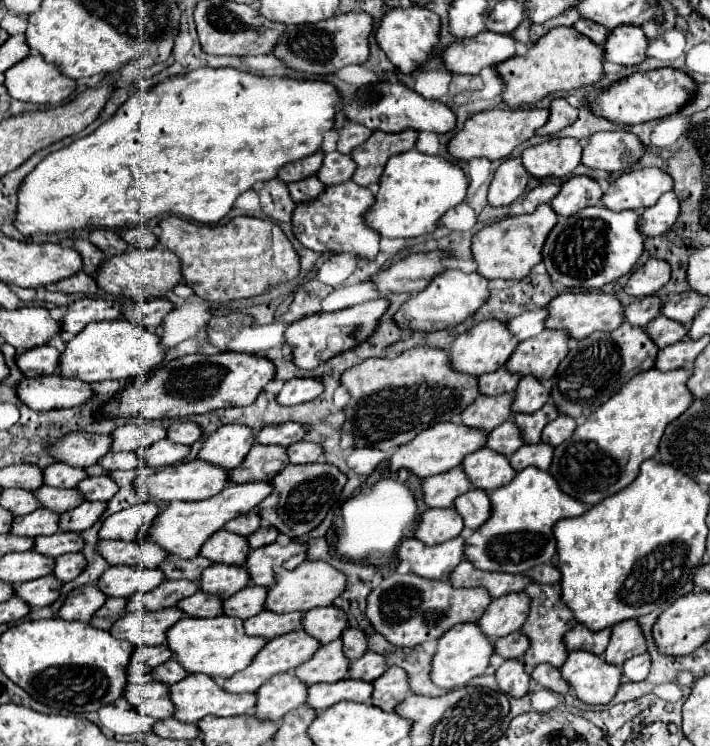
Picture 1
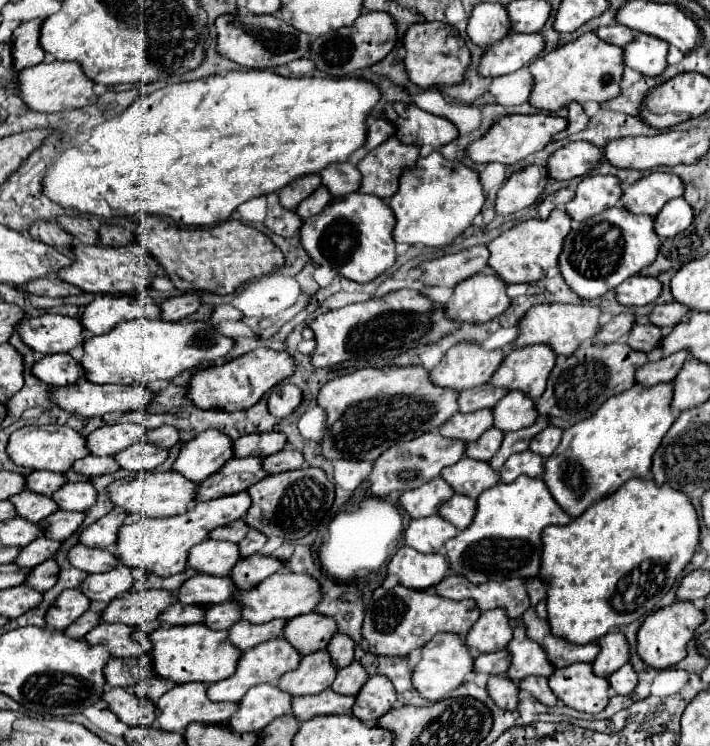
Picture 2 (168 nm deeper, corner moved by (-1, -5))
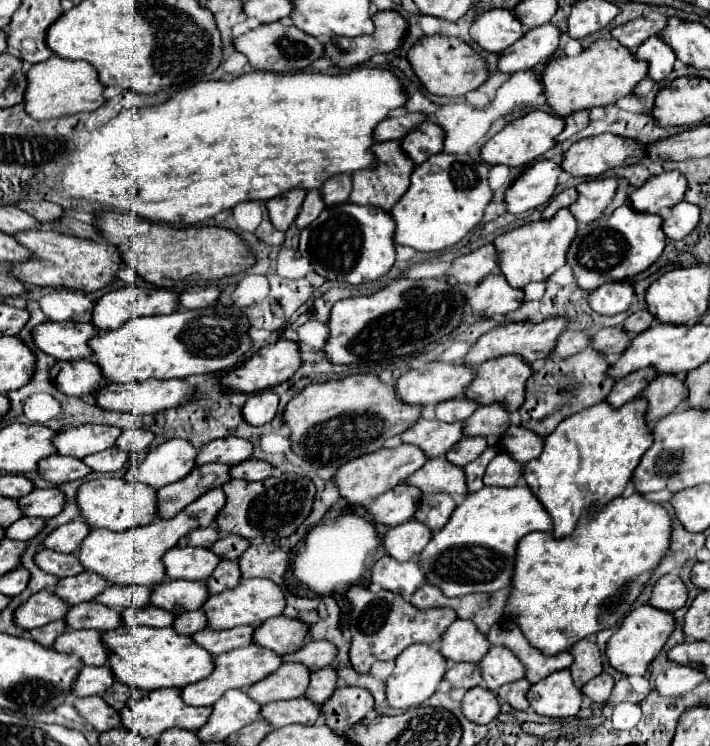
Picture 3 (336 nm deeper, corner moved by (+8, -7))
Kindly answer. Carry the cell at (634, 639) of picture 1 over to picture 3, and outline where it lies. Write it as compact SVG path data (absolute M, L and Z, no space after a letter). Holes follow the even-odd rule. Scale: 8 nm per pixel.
M590 639L578 641L570 653L574 655L574 663L570 667L572 671L572 679L578 687L586 685L590 679L594 679L596 675L602 673L602 653L598 649L598 645Z

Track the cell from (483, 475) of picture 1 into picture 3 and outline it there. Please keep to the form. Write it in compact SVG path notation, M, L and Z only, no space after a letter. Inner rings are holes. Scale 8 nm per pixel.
M444 455L432 457L422 469L418 469L408 483L420 487L424 493L448 493L466 497L466 473L462 467L446 461Z

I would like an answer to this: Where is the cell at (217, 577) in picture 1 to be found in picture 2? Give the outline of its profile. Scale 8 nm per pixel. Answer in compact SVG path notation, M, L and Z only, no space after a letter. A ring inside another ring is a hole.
M193 575L187 579L179 591L175 593L177 599L185 605L215 605L225 603L233 597L237 589L233 587L229 577L215 577L215 575Z

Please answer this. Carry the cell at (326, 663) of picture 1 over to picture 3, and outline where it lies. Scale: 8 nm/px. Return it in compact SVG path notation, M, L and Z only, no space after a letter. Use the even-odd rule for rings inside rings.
M286 661L278 671L274 671L270 677L264 681L254 683L248 689L248 695L258 701L260 705L280 701L280 699L294 699L302 697L310 685L310 671L308 667L296 663L296 661Z

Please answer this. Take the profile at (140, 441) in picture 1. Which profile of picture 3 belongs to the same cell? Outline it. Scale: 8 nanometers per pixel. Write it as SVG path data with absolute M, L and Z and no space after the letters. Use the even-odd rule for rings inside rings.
M82 425L78 429L60 431L58 437L54 437L54 445L60 455L66 455L66 451L98 453L108 447L114 447L120 433L122 429L110 425Z

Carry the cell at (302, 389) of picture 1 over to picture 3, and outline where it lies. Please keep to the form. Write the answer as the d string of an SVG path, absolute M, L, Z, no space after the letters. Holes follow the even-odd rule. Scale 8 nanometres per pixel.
M274 391L254 393L244 405L244 419L252 425L264 425L274 419L278 411L278 395Z

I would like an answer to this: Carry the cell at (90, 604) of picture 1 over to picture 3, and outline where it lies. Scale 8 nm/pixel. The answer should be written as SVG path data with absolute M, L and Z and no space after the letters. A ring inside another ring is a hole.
M40 591L32 595L24 605L20 605L20 609L16 609L16 625L20 625L26 631L44 627L52 621L64 619L68 607L70 605L64 599L56 597L56 593Z

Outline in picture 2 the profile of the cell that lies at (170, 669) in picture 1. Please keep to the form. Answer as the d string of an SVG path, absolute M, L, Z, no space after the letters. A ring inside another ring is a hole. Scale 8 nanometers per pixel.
M145 677L141 679L141 683L135 685L135 691L139 695L139 699L149 699L149 701L157 701L161 695L165 695L169 689L173 689L175 683L173 681L165 681L159 677Z

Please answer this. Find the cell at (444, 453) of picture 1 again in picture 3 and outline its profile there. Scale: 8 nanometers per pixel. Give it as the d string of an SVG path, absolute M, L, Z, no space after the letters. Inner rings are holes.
M400 443L398 447L392 449L378 449L374 453L368 453L364 457L358 457L356 461L348 461L346 465L342 465L336 473L336 485L338 491L344 499L348 499L348 503L352 505L368 505L368 499L376 499L382 493L386 493L388 489L406 483L408 477L412 473L416 473L424 463L428 461L428 457L422 453L420 447L416 445L408 445L408 443Z

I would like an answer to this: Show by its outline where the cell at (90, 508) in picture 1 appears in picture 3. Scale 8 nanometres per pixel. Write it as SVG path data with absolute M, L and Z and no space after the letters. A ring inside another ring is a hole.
M22 517L20 521L16 521L14 525L10 525L10 527L6 529L6 537L8 537L8 539L22 537L22 539L18 539L18 541L30 541L30 539L34 539L44 527L46 527L46 519L42 519L42 517Z

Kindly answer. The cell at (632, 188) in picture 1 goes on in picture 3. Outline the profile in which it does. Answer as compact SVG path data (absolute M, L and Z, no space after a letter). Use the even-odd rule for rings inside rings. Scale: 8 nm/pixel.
M666 171L634 189L628 195L628 201L640 213L662 213L684 199L686 187L686 177L680 171Z

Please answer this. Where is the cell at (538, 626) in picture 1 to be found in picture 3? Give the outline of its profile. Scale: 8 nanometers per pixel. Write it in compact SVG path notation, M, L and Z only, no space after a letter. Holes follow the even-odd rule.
M504 645L490 647L490 651L480 661L480 667L482 667L484 683L492 691L496 691L498 687L502 687L506 683L514 683L514 681L520 681L526 677L526 667Z

